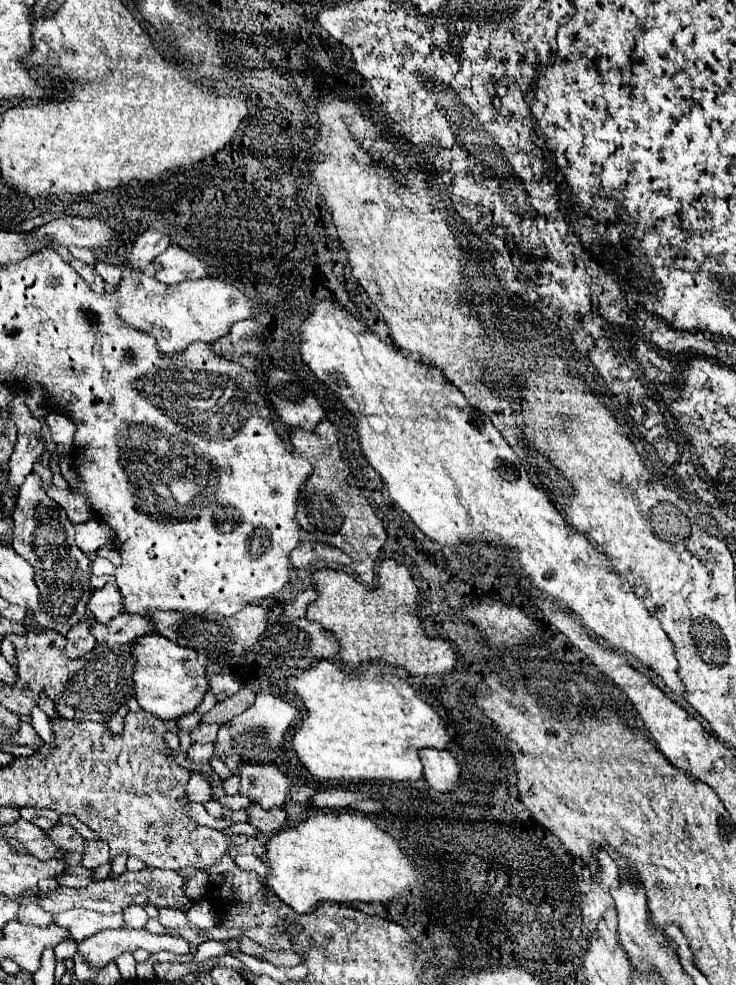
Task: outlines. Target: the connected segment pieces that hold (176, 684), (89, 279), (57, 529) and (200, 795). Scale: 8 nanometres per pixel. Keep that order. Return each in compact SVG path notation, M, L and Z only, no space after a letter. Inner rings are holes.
M149 634L137 640L133 656L137 658L133 674L135 696L143 710L161 720L179 720L181 716L197 710L205 696L205 668L199 664L195 650L183 648L159 634ZM139 646L145 648L139 652Z
M73 260L73 268L81 274L81 278L83 278L91 288L95 288L97 292L105 292L105 284L103 284L101 276L99 276L91 266L87 266L87 264L79 262L79 260Z
M31 472L19 488L13 512L13 530L13 550L33 566L35 584L41 590L41 612L35 614L35 622L67 634L69 628L85 616L87 602L93 596L95 588L89 582L91 562L75 544L73 524L67 520L65 510L45 494L41 478L35 472Z
M198 771L192 772L189 784L187 784L189 800L204 805L212 799L211 795L212 788L209 786L209 782L205 782L205 778Z

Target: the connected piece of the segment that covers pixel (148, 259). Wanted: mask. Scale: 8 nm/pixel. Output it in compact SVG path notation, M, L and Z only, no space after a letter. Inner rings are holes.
M149 228L135 240L135 246L127 256L129 264L137 270L145 270L155 260L155 256L159 256L167 246L169 246L169 234L157 228Z

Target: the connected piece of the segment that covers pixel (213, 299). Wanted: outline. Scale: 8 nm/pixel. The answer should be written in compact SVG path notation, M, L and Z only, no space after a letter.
M131 270L121 278L115 292L121 300L121 308L117 310L119 318L137 330L153 334L159 350L165 354L185 350L191 342L213 344L229 334L235 322L255 316L255 306L247 294L209 276L201 280L185 280L181 284L161 284L145 272Z

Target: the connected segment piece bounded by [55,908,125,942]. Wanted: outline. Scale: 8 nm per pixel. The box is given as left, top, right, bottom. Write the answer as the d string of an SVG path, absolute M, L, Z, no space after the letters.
M73 908L67 912L55 914L55 924L65 926L77 942L81 942L105 928L125 926L123 914L97 914L97 912L81 910L81 908Z

